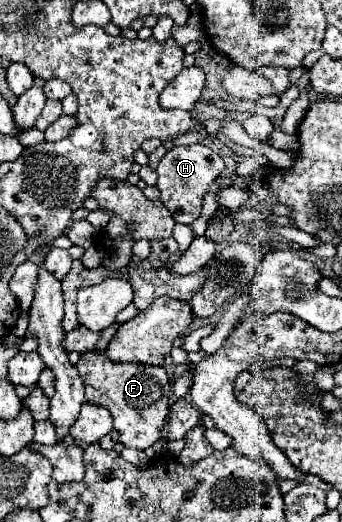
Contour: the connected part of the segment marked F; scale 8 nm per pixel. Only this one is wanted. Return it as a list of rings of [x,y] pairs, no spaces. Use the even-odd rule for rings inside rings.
[[[89,350],[81,354],[77,368],[85,382],[87,402],[105,406],[113,414],[113,426],[119,430],[119,442],[123,446],[147,450],[153,442],[159,440],[171,398],[171,382],[163,366],[117,364],[109,360],[103,350]]]

